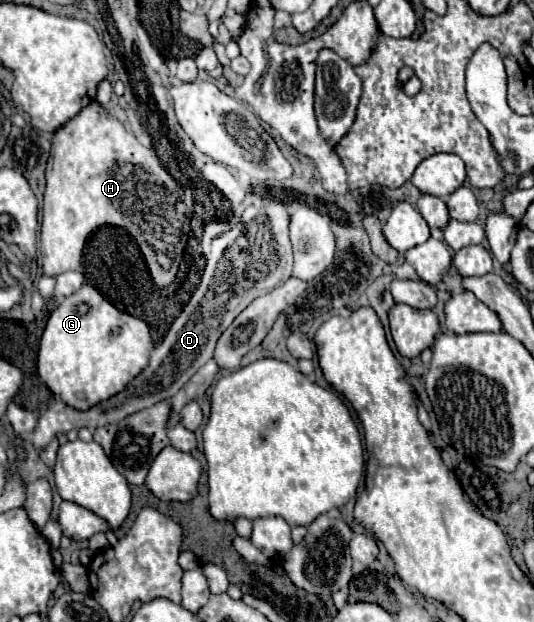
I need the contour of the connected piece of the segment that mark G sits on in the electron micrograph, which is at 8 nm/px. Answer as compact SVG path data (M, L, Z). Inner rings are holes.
M90 283L64 297L50 313L38 351L38 375L48 389L70 407L88 409L122 391L148 363L152 351L148 325L128 313L118 311Z

